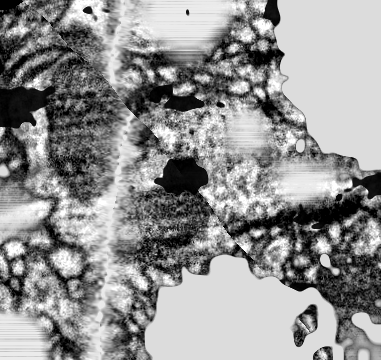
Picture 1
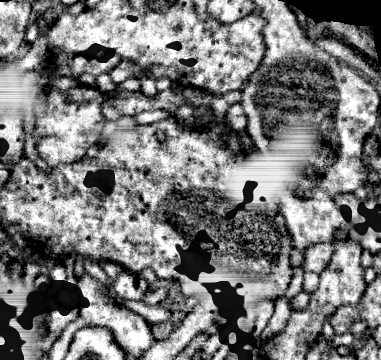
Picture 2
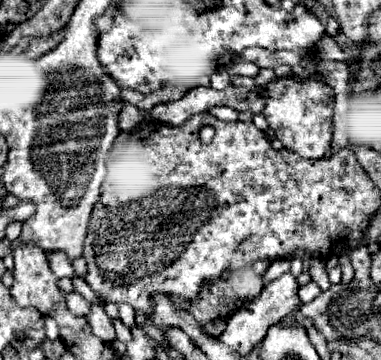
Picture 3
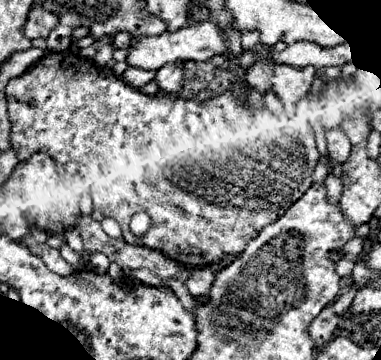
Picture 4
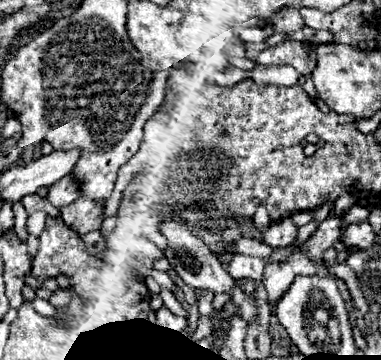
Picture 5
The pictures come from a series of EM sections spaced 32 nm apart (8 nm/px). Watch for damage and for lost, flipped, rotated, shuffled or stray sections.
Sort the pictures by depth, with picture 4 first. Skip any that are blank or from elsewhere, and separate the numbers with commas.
4, 3, 2, 1, 5

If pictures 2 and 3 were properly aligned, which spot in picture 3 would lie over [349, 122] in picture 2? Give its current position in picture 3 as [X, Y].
[20, 128]

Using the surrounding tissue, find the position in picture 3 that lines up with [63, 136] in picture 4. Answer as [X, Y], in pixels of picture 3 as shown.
[306, 181]

